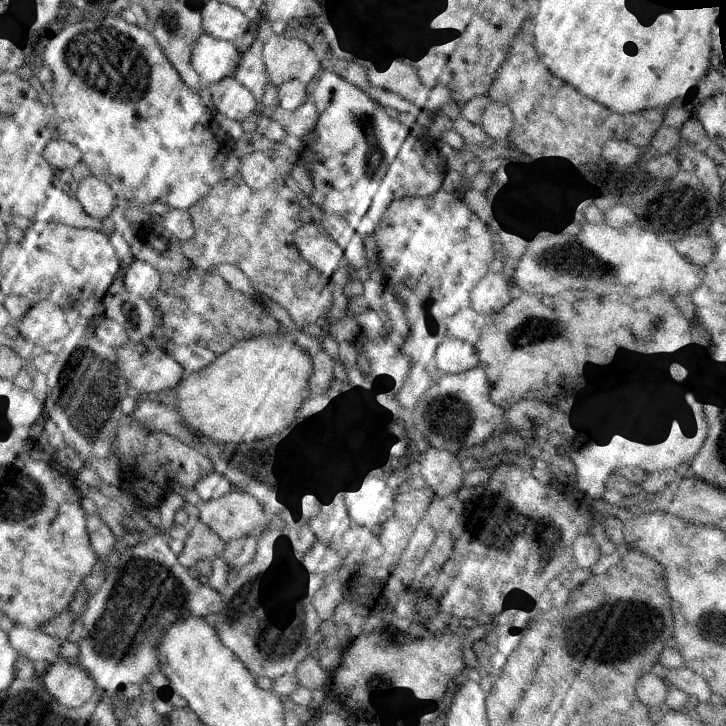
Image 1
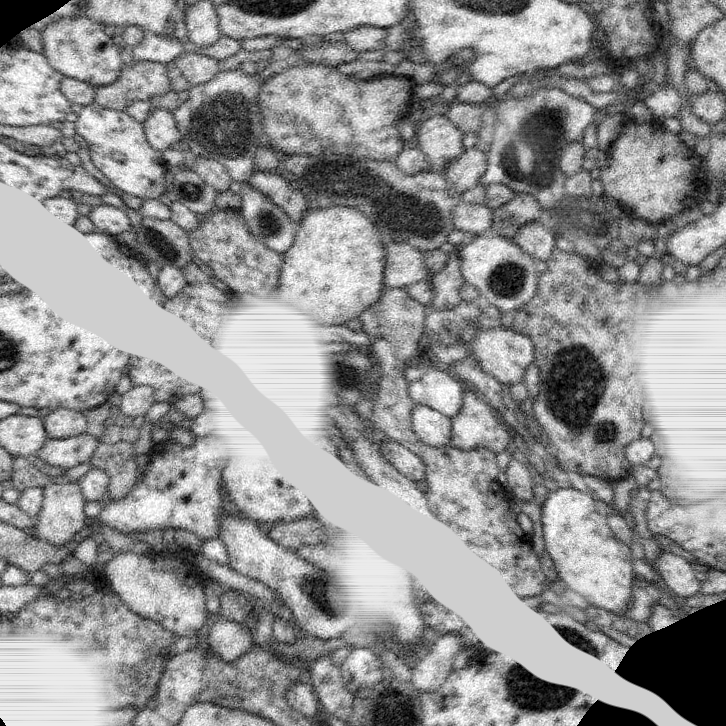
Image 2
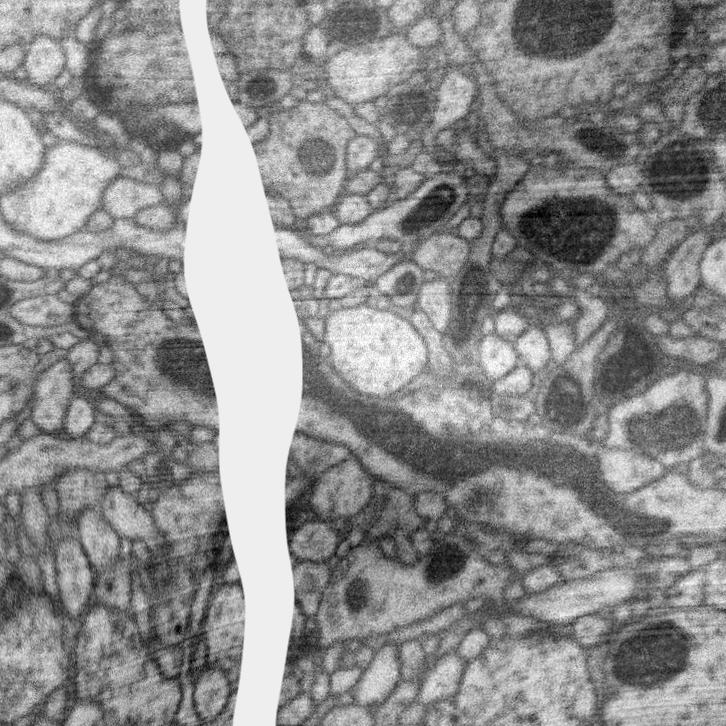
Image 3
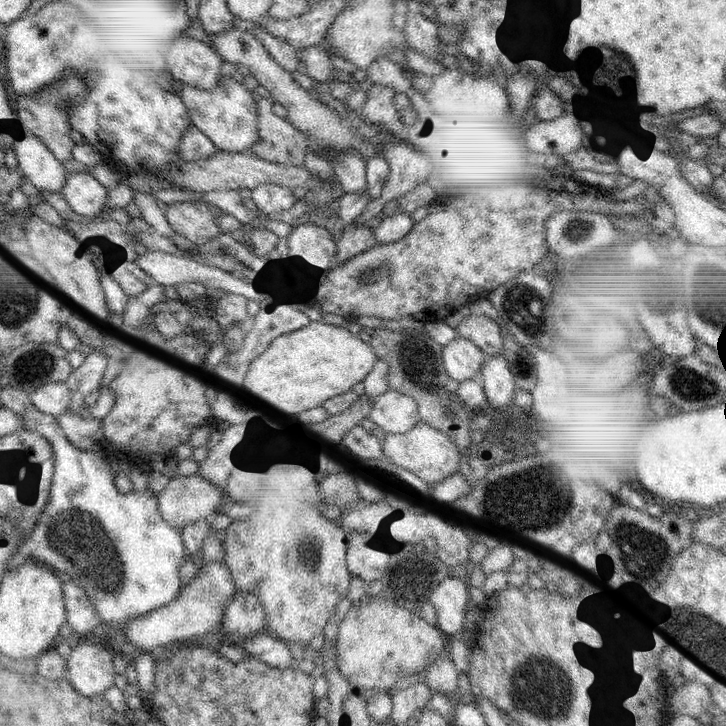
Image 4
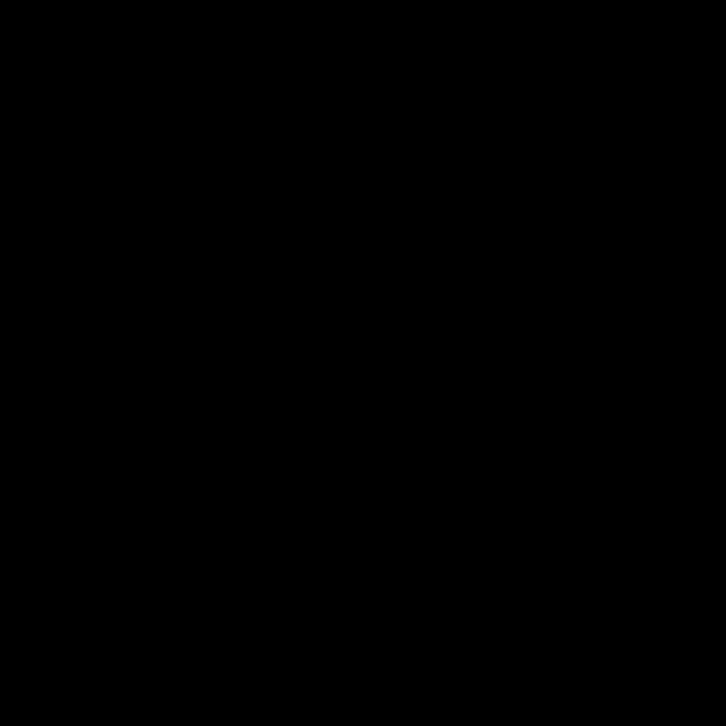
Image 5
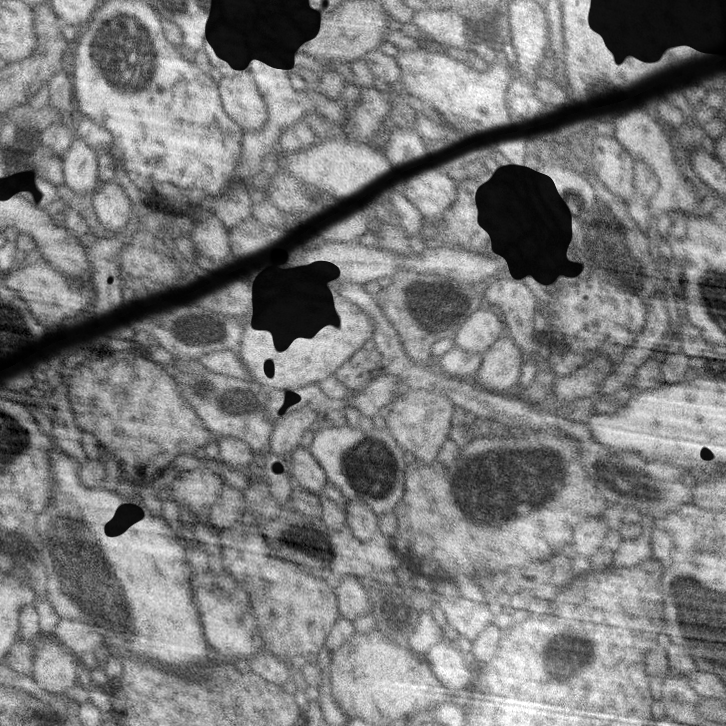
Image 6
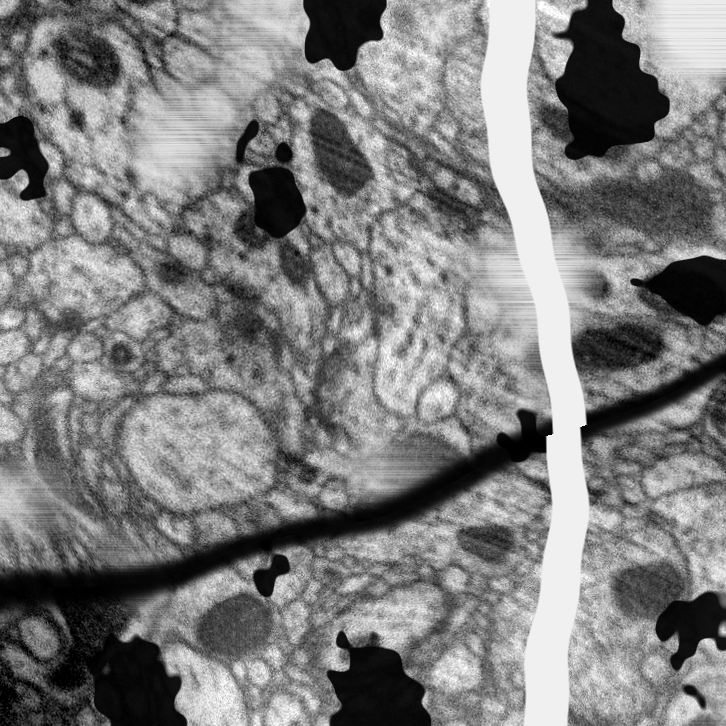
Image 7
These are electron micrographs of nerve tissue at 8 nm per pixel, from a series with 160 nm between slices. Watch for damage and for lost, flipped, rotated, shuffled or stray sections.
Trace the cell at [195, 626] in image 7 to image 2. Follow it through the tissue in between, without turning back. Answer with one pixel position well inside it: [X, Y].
[530, 136]

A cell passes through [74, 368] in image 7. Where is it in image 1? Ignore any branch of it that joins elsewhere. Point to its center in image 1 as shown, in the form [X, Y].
[151, 371]

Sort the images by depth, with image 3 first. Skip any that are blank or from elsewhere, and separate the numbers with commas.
3, 4, 6, 2, 1, 7

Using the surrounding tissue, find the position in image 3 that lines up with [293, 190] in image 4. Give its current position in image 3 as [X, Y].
[326, 547]

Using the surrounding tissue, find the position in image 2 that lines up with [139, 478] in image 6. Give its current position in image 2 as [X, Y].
[394, 80]

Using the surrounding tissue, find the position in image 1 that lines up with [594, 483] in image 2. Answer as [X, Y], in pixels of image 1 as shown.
[597, 485]

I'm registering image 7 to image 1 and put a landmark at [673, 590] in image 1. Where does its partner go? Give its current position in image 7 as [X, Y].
[693, 562]

